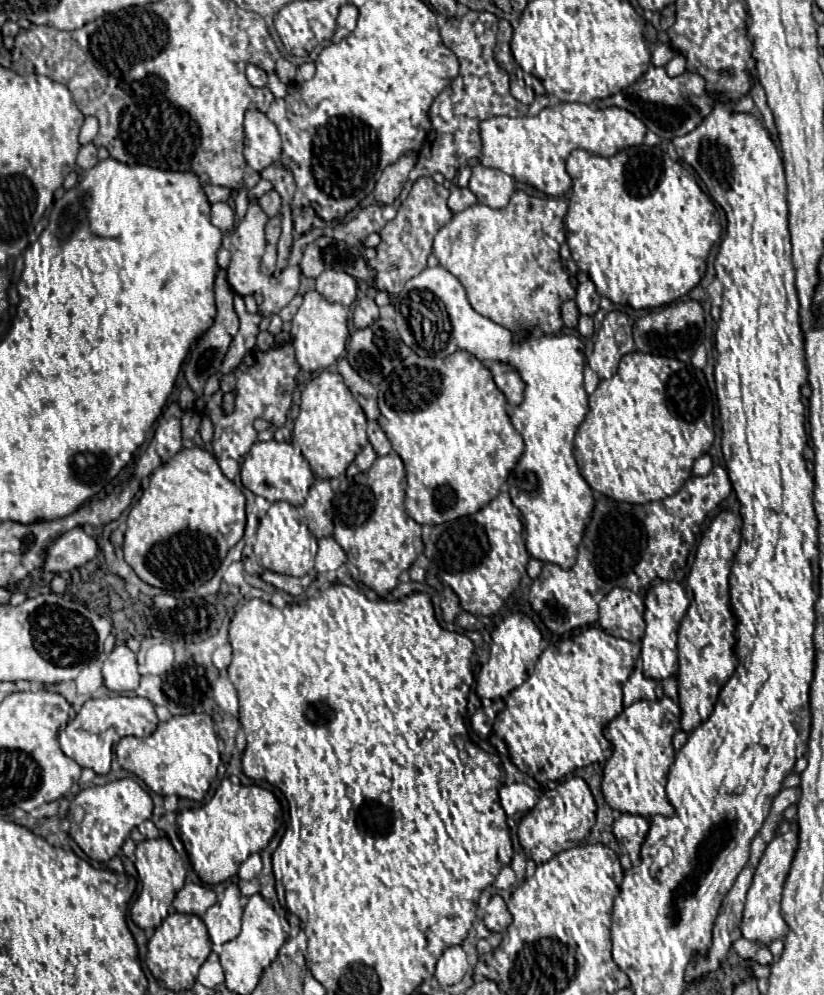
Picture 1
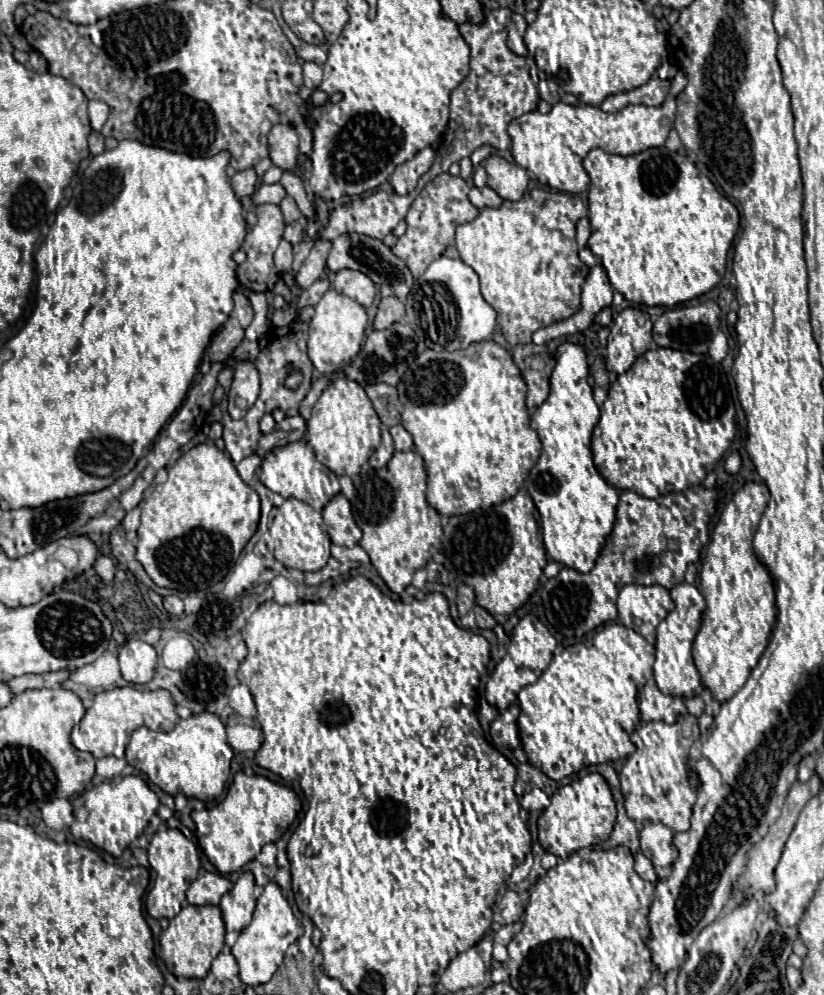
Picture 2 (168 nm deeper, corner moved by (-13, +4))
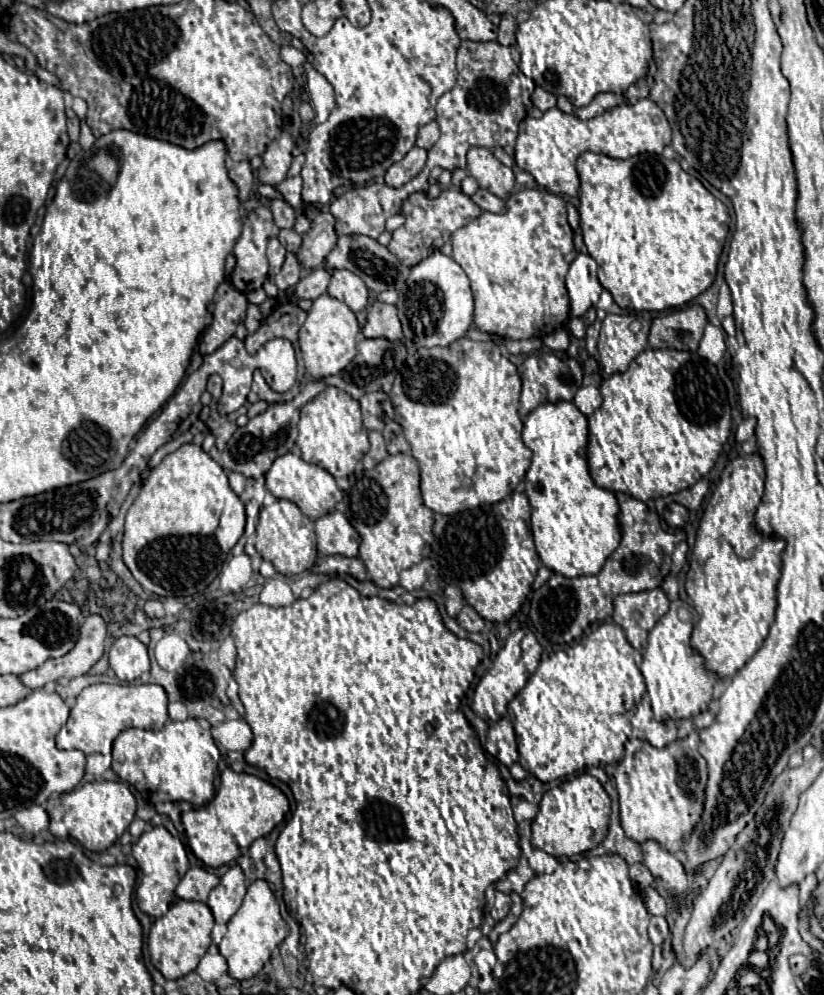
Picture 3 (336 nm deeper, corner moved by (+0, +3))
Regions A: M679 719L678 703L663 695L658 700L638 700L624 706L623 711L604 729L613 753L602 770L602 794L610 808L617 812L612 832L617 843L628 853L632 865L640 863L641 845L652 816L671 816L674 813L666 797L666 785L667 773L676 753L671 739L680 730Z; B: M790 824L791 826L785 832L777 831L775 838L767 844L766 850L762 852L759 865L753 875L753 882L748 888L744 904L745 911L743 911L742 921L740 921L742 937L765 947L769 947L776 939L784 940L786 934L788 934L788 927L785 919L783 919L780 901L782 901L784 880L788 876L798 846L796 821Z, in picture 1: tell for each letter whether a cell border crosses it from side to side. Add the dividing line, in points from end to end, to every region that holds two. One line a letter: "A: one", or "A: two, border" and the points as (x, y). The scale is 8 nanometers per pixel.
A: two, border (617, 814), (628, 811), (638, 813), (649, 819)
B: one

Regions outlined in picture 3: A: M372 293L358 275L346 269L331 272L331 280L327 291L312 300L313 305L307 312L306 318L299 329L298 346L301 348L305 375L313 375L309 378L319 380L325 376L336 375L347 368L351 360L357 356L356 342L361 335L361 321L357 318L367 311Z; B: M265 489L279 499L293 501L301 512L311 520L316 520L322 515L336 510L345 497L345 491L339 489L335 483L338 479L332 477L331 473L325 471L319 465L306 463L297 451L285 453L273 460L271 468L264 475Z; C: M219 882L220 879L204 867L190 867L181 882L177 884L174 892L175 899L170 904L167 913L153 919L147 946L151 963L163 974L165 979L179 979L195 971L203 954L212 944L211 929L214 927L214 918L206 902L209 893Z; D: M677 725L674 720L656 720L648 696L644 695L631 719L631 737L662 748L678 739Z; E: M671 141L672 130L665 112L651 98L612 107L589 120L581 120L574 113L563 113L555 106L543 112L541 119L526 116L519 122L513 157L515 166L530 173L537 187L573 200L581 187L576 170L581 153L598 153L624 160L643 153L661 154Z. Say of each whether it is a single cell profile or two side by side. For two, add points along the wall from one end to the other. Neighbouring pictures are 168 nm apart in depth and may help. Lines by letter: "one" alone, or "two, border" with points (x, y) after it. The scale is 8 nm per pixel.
A: two, border (325, 292), (342, 300), (357, 315)
B: one
C: two, border (175, 898), (180, 897), (185, 900), (205, 902)
D: one
E: one

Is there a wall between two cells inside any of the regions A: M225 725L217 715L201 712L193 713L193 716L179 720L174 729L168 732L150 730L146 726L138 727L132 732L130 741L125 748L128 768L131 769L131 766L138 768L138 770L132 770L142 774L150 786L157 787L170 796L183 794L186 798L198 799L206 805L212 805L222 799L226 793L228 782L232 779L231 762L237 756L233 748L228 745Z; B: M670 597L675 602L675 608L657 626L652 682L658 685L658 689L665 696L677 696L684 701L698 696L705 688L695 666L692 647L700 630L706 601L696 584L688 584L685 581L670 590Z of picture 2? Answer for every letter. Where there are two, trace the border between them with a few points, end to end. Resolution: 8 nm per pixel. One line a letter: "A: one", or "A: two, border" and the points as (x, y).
A: one
B: one

